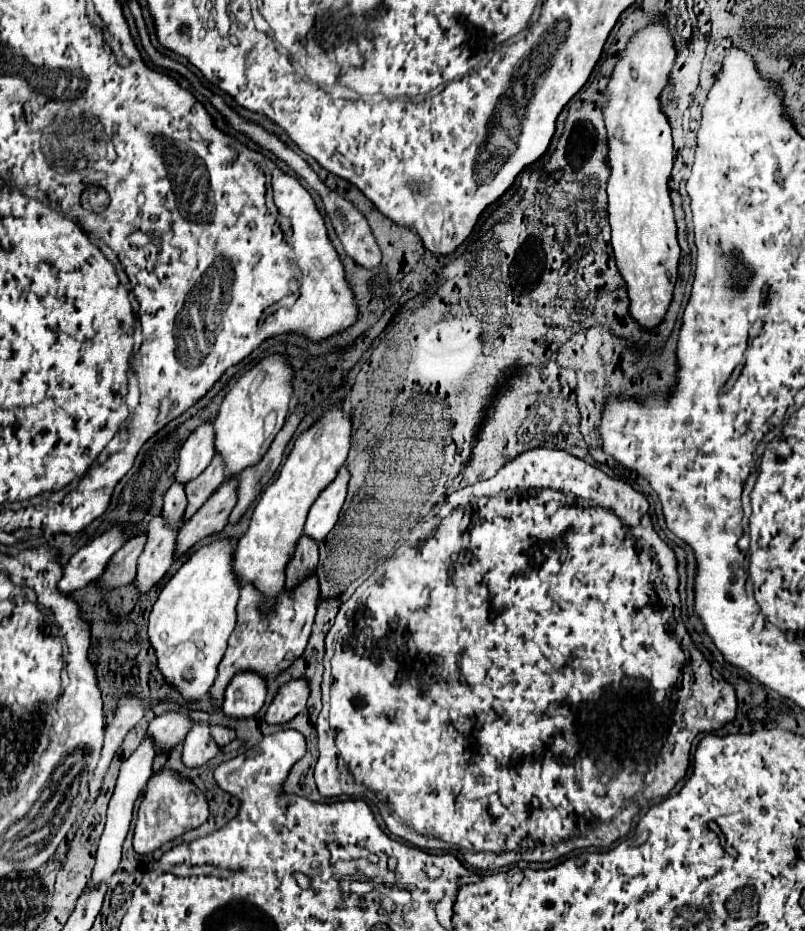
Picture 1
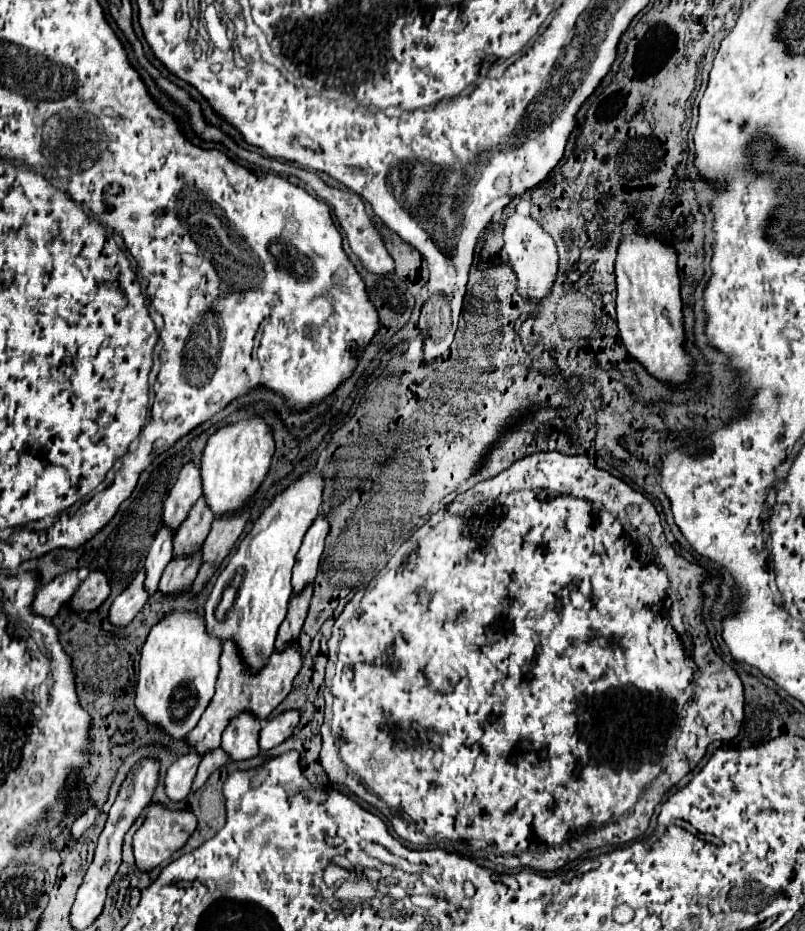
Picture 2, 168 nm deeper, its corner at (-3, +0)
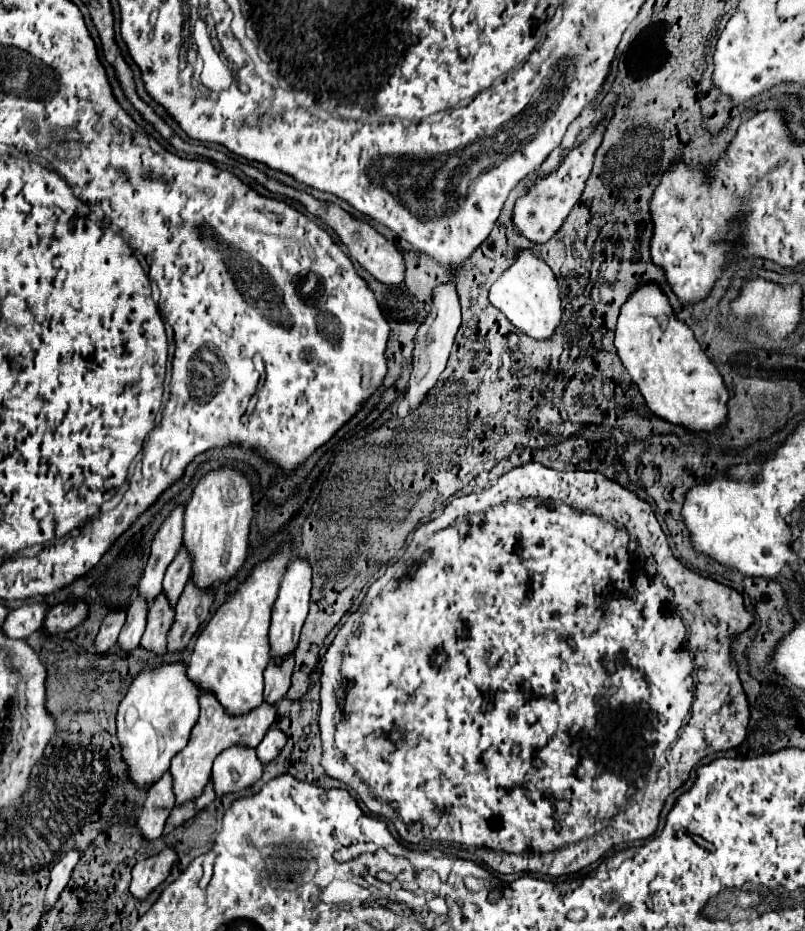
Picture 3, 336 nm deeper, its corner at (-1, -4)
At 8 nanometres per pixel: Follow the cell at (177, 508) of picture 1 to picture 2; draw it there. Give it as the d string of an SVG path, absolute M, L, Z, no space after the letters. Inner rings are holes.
M162 526L156 540L150 546L150 552L146 556L146 580L144 580L144 590L148 592L148 596L154 596L158 580L168 562L172 560L172 538L174 538L172 532L166 526Z

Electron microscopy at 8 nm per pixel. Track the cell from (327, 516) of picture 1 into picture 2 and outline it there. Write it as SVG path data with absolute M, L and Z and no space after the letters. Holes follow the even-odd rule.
M318 516L316 522L306 532L300 552L296 554L294 570L292 570L292 594L300 594L300 590L304 590L304 586L314 584L322 548L324 548L324 538L326 538L328 530L330 530L328 522L322 516Z

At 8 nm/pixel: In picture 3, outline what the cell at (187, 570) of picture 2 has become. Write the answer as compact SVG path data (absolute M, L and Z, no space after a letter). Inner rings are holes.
M160 592L154 598L154 602L150 604L148 626L146 626L146 632L142 636L140 646L150 650L150 652L164 654L166 652L166 636L174 624L174 616L176 616L174 606L170 606L166 594Z

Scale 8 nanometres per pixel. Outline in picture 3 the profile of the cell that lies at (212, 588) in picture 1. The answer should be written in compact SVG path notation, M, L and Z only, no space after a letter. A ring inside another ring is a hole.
M182 660L164 662L160 666L144 664L144 668L136 674L128 694L120 702L118 716L116 716L118 738L120 738L120 746L122 746L122 758L128 764L130 780L136 786L142 788L146 784L154 784L156 780L160 780L160 776L168 770L170 760L188 744L190 732L192 732L192 728L194 728L194 724L198 722L198 716L200 716L200 704L198 704L200 694L202 694L202 688L188 678L186 664Z

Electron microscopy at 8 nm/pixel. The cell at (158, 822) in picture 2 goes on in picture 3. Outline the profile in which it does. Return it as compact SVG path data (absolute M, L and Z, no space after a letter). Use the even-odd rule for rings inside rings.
M172 846L164 848L160 854L150 856L148 860L138 862L132 868L132 884L130 884L130 892L136 898L146 898L160 882L166 880L166 876L170 874L170 868L176 860L176 850Z

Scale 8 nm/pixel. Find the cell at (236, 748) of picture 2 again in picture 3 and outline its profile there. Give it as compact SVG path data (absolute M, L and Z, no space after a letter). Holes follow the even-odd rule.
M230 746L218 754L212 768L214 790L218 796L226 792L240 792L252 786L262 776L262 762L250 746Z

